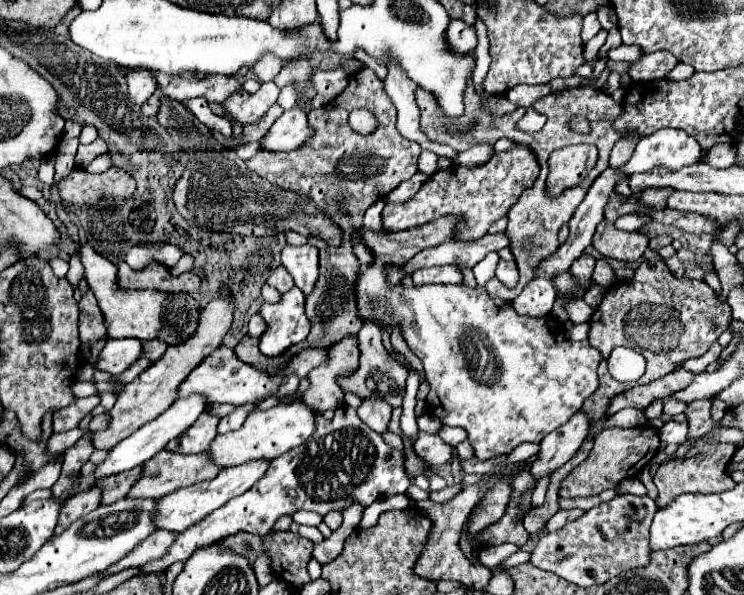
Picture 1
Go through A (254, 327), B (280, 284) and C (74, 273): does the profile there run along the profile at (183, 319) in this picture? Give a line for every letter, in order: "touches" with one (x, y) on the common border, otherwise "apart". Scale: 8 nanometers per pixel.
A: apart
B: apart
C: touches (80, 263)

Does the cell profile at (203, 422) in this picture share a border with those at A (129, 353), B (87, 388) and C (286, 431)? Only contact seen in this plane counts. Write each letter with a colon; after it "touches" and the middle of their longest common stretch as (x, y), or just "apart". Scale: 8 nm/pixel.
A: apart
B: apart
C: touches (211, 442)

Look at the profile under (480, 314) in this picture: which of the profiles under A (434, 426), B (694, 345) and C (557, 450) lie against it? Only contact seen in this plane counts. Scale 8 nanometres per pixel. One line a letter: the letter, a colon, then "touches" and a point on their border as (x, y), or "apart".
A: touches (437, 416)
B: touches (596, 369)
C: touches (559, 426)

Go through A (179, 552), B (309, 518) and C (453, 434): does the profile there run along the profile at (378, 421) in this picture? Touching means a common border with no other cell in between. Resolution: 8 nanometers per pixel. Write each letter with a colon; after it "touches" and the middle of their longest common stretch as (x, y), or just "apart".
A: touches (365, 424)
B: apart
C: apart

